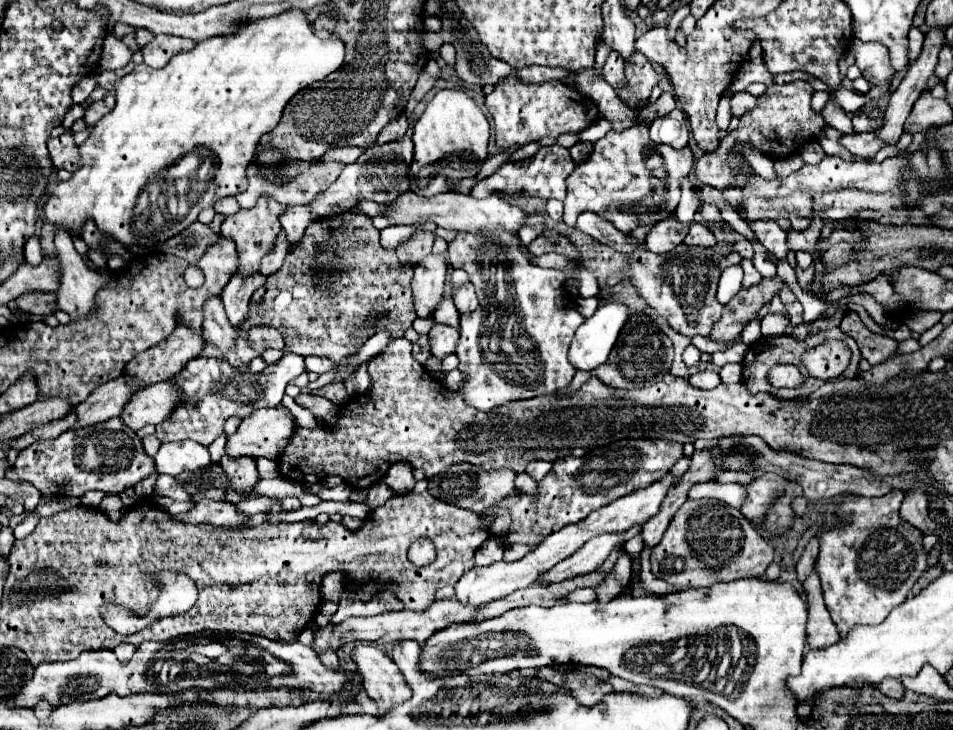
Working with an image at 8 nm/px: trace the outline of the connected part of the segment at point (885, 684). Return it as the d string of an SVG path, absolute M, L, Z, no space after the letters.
M883 679L879 685L875 685L877 689L889 689L889 691L897 691L897 699L903 699L905 695L905 687L901 683L901 679Z

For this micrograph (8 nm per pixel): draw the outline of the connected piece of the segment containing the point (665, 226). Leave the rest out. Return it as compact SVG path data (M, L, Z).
M677 217L663 219L649 229L645 237L645 247L647 251L657 253L657 255L669 253L679 243L683 243L683 239L687 237L687 231L689 231L689 223L681 223Z

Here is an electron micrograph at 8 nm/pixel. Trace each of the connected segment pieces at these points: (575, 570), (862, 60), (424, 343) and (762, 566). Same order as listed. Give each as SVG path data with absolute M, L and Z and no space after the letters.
M597 535L595 539L587 541L583 549L579 549L571 559L565 559L563 563L557 563L551 571L543 573L541 585L547 583L559 583L565 579L573 579L577 575L587 575L603 565L603 561L609 557L609 553L619 545L621 535Z
M855 39L851 43L851 53L855 55L855 65L861 69L861 75L869 81L871 87L885 85L895 77L891 67L889 50L881 43L863 43Z
M421 335L417 343L413 343L413 351L411 355L417 359L417 363L425 365L427 357L429 357L429 337L427 335Z
M687 499L673 517L661 543L651 549L653 573L677 589L711 587L721 581L763 577L771 561L773 541L763 539L739 509L717 499Z

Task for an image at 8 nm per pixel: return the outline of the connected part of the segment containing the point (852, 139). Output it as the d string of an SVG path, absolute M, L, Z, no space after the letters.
M857 133L857 135L841 135L839 143L853 155L859 155L863 159L875 157L875 153L885 147L885 143L879 143L875 139L875 133Z

